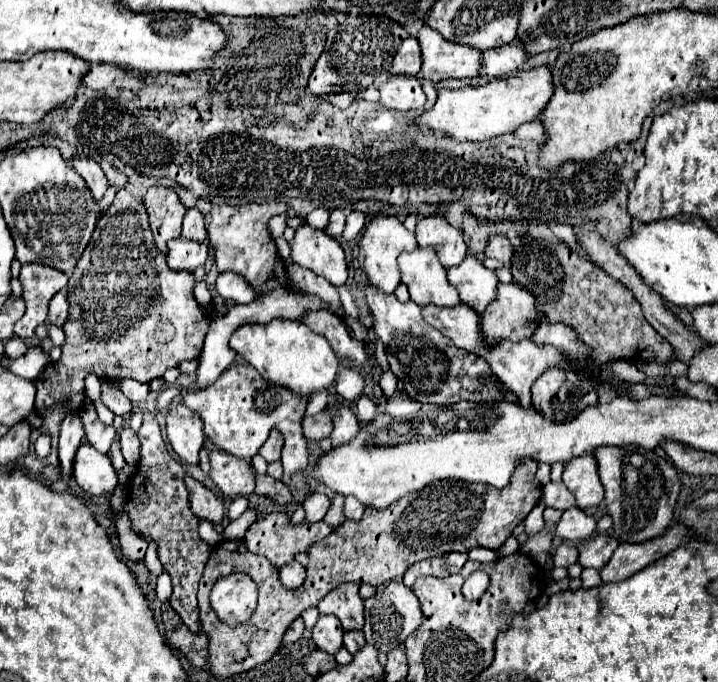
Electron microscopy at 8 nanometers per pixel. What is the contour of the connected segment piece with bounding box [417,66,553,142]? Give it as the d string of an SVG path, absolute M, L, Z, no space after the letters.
M539 66L527 72L517 72L503 80L493 80L481 86L465 86L459 90L441 88L431 110L417 118L419 126L429 126L435 132L445 132L461 142L489 140L501 134L515 132L521 124L535 120L553 96L549 66Z

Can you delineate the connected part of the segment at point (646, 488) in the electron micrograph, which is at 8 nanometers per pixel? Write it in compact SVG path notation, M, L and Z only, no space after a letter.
M601 446L595 452L601 484L605 486L607 512L613 518L613 530L619 542L645 542L661 536L675 520L673 510L679 498L679 476L653 450L633 448L631 452L619 446Z

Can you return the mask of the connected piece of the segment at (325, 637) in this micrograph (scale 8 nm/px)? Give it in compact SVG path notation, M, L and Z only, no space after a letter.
M319 616L311 638L319 650L329 654L335 654L339 648L343 648L343 628L335 616Z

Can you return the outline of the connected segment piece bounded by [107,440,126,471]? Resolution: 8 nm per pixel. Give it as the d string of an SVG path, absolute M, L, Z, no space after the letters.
M114 440L107 455L109 456L112 466L115 468L116 471L121 470L126 465L126 461L121 453L119 440Z

